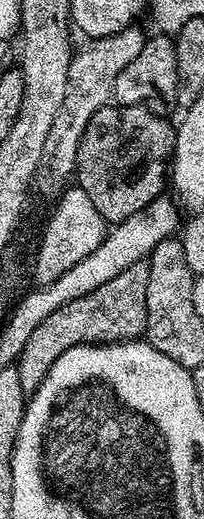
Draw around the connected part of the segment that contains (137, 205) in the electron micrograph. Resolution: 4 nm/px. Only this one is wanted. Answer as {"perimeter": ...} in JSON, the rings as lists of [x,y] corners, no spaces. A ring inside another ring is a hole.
{"perimeter":[[[106,105],[91,117],[79,141],[75,183],[91,197],[106,224],[122,223],[166,190],[177,132],[173,123],[161,118],[165,117],[144,105]]]}

